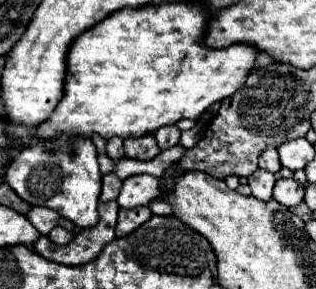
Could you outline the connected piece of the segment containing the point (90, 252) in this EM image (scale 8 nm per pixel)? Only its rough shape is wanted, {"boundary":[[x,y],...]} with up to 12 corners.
{"boundary":[[116,201],[100,203],[94,227],[68,245],[40,237],[32,247],[62,265],[90,263],[116,239]]}

